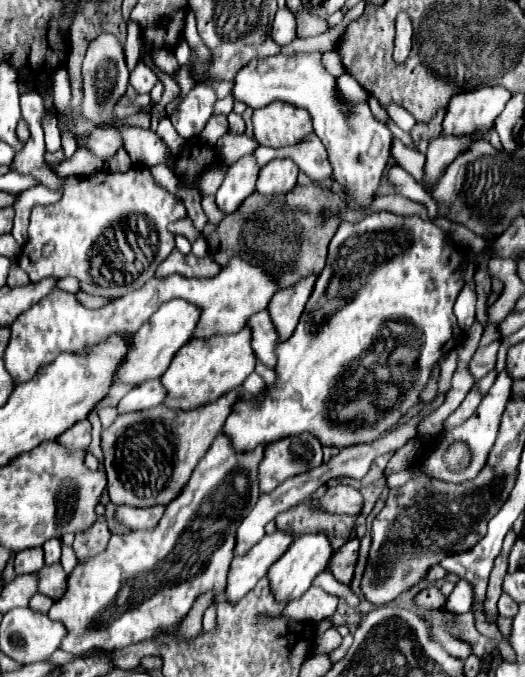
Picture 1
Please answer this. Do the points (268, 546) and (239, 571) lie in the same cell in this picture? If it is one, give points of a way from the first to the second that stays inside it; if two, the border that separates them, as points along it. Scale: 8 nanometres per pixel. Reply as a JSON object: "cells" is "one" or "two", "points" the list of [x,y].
{"cells":"one","points":[[253,560]]}

